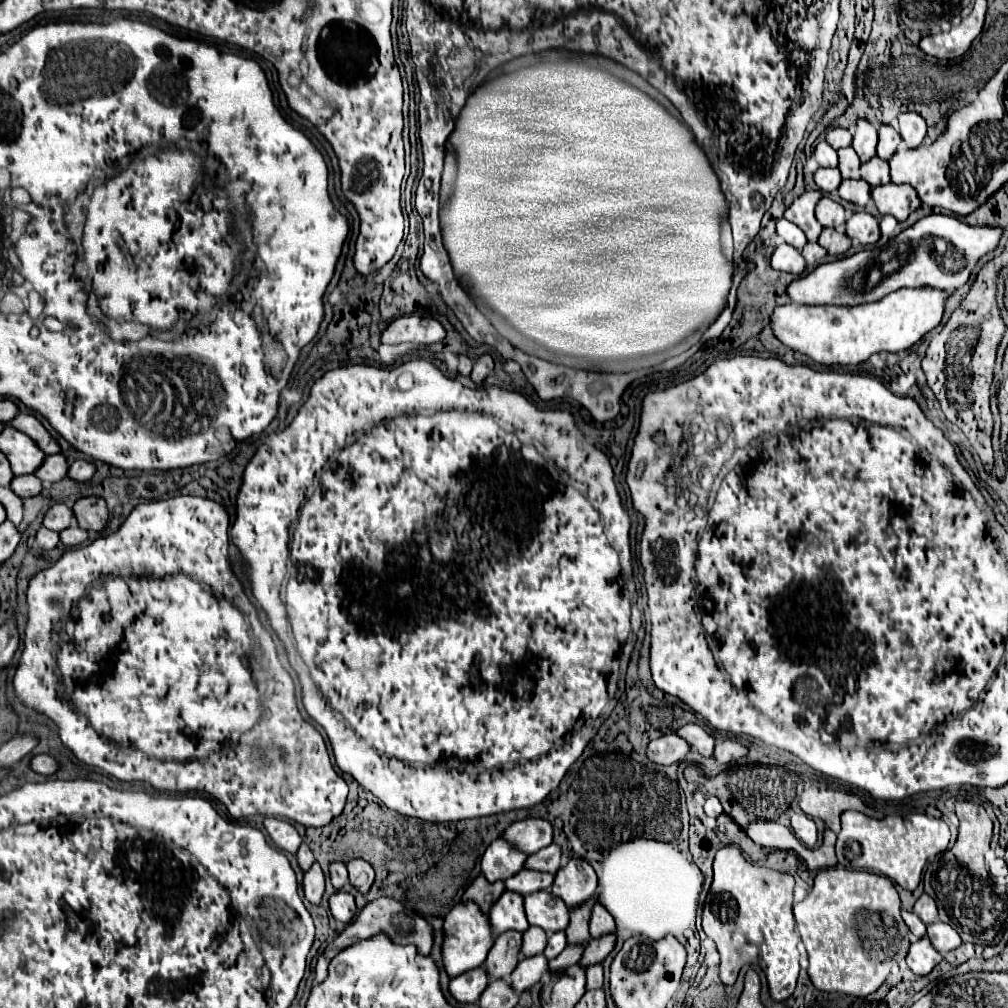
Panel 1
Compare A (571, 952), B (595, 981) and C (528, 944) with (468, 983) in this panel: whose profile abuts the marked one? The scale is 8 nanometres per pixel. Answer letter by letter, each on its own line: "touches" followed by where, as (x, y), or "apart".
A: apart
B: apart
C: apart

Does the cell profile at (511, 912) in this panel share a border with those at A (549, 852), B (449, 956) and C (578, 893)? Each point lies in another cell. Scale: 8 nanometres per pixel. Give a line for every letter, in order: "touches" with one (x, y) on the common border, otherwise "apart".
A: apart
B: touches (490, 926)
C: apart

